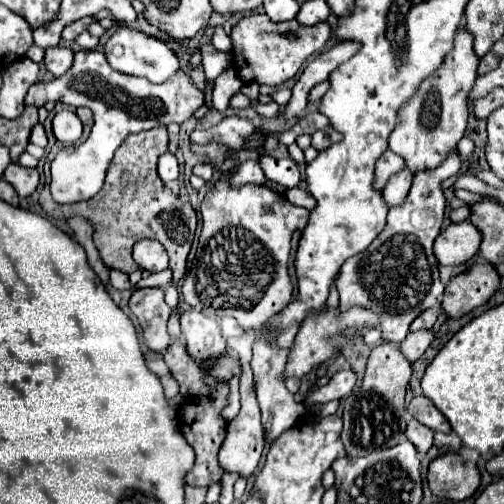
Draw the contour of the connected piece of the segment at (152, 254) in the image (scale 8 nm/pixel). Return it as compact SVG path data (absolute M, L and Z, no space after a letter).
M141 239L139 243L135 243L135 247L133 247L133 259L139 263L141 269L147 269L151 273L165 271L167 265L169 265L167 251L155 239Z

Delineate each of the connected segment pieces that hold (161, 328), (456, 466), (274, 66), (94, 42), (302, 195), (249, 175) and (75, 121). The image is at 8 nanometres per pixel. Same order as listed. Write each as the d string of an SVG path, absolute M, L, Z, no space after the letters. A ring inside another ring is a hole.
M149 287L133 291L129 299L129 309L139 319L147 347L151 351L163 353L171 343L167 333L167 319L171 309L163 301L163 289Z
M445 453L431 461L429 465L429 489L449 501L463 501L477 493L481 485L481 475L475 463L463 461L457 453Z
M251 13L245 15L231 31L231 41L233 41L233 69L239 73L239 77L245 83L259 83L259 85L269 85L277 87L285 81L289 81L299 67L311 57L313 53L319 53L323 45L327 43L331 35L331 27L327 23L317 23L313 27L303 27L301 23L283 21L283 23L273 23L265 13Z
M85 31L85 33L81 33L81 35L75 39L75 43L77 43L81 49L95 49L95 47L99 45L99 37L95 37L95 35L91 35L89 31Z
M301 187L289 189L289 191L285 193L285 197L287 197L293 205L297 205L297 207L305 207L305 209L309 209L309 211L315 207L315 199L313 199L305 189L301 189Z
M249 159L245 163L241 163L237 169L235 169L235 175L231 177L231 185L235 187L241 187L245 183L257 183L257 185L263 185L267 181L263 169L261 169L261 163L259 159Z
M59 111L53 117L53 135L61 143L75 143L81 137L81 121L73 111Z

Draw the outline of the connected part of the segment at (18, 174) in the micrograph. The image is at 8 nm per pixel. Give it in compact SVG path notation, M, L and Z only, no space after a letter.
M9 163L7 171L3 173L3 179L13 185L19 197L29 197L37 185L39 185L39 173L37 169L27 169L17 163Z

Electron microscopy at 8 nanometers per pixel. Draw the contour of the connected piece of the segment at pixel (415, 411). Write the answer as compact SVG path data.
M425 395L413 397L411 403L407 405L407 411L409 411L411 417L415 417L417 421L421 421L423 425L427 425L433 431L441 431L441 433L449 433L451 431L451 425L445 419L445 415L441 411L437 411L437 407Z

